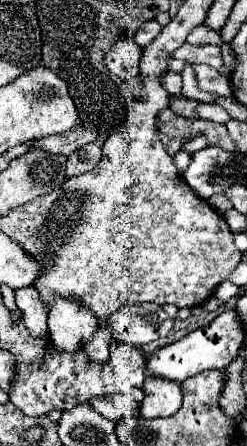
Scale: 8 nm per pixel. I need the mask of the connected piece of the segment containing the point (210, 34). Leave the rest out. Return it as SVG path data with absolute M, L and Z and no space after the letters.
M205 24L195 28L189 36L187 36L187 42L189 44L195 44L195 46L201 46L201 44L221 44L221 36L213 30L209 30Z

